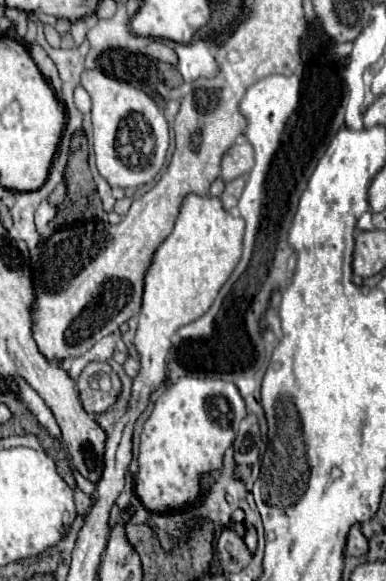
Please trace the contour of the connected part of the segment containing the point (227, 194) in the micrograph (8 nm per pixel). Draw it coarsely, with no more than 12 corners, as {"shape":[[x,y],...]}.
{"shape":[[246,179],[226,183],[222,203],[226,209],[238,205]]}

